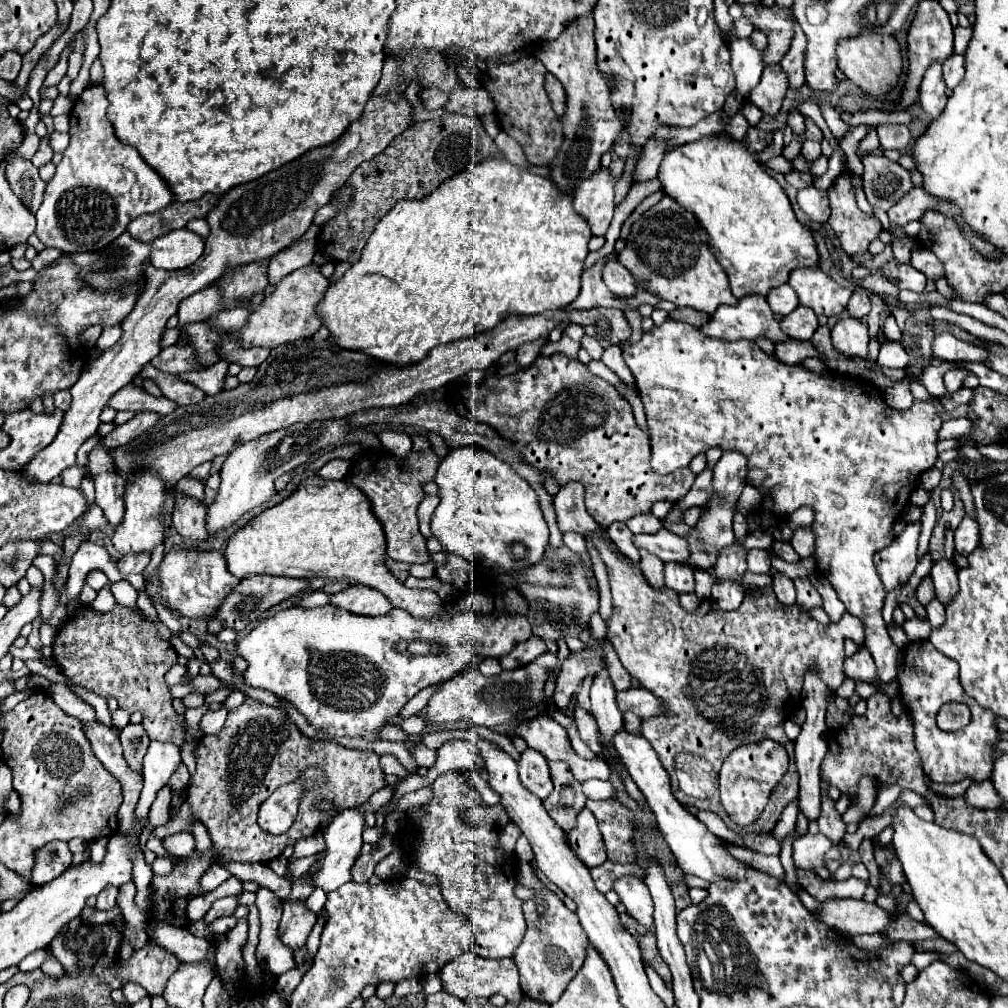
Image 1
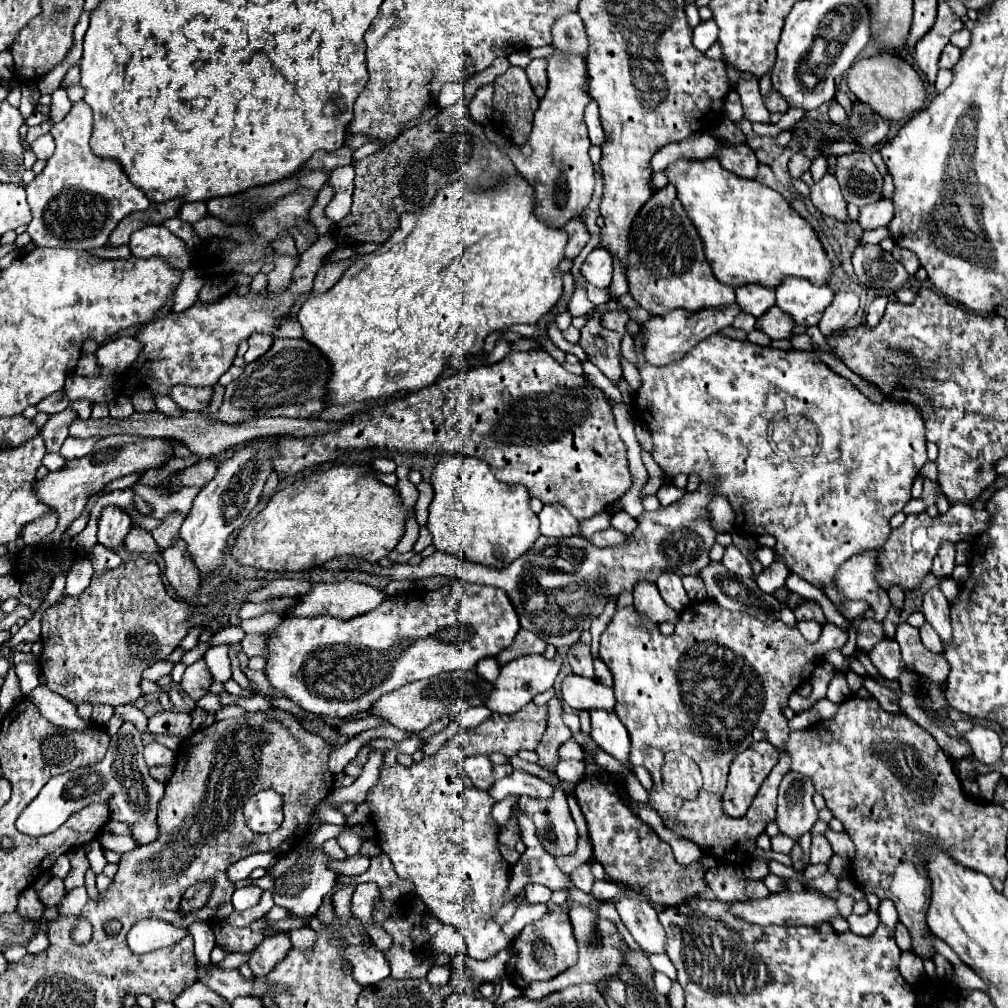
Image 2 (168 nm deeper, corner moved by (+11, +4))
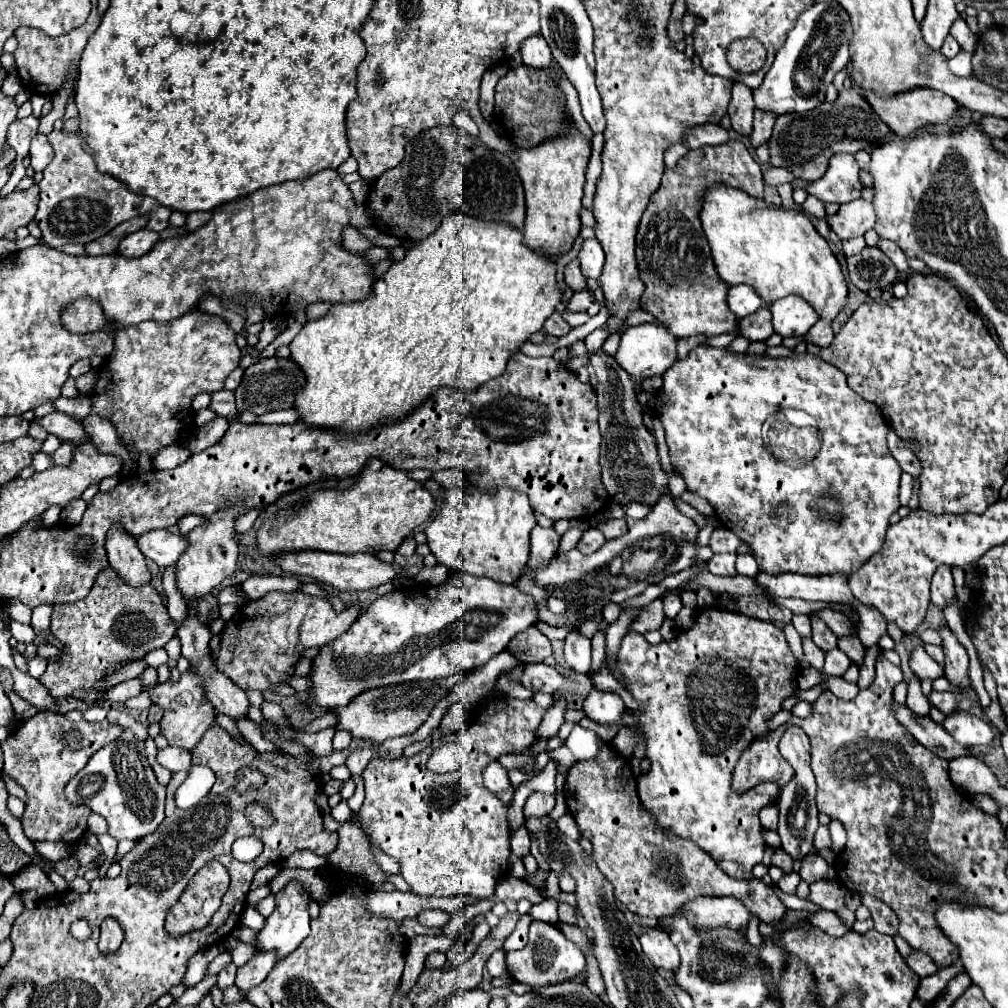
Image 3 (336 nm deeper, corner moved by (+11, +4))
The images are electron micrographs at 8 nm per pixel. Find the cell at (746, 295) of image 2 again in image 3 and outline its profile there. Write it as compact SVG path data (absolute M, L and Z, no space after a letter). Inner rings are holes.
M734 285L728 289L728 297L726 297L728 307L732 309L732 313L736 313L738 319L758 311L762 307L760 297L756 295L756 291L748 285Z

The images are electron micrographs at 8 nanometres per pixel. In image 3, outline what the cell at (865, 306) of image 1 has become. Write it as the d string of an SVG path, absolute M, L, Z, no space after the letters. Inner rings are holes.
M820 319L820 321L808 331L808 335L804 337L806 343L814 343L814 345L818 345L818 347L828 347L828 345L832 343L832 339L834 339L832 325L830 325L828 321L822 321L822 319Z

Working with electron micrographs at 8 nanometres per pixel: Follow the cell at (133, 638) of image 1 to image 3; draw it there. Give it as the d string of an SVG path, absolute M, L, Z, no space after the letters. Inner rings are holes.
M110 567L98 575L96 585L84 599L54 605L50 629L66 645L59 659L48 660L48 669L40 677L52 697L70 697L76 689L96 689L94 683L104 677L108 667L164 647L176 633L176 625L168 617L158 591L152 585L130 587Z

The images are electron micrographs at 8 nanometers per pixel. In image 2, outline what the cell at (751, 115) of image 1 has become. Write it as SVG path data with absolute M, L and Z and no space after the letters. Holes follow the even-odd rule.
M730 91L728 97L726 97L726 103L724 103L724 115L734 121L734 123L740 123L744 119L744 111L742 111L742 105L740 105L740 97L736 91Z

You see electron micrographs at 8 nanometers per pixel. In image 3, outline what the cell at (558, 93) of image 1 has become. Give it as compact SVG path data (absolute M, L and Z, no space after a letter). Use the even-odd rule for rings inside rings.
M536 35L536 37L528 37L522 41L520 45L520 55L522 55L522 61L524 65L530 65L530 67L548 67L550 61L552 61L552 53L550 53L550 47L548 43L544 41L542 35Z

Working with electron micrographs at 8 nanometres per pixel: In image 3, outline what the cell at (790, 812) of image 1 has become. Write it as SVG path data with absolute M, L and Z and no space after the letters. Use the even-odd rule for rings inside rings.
M818 881L810 885L810 901L828 911L838 911L844 907L846 889L836 881Z

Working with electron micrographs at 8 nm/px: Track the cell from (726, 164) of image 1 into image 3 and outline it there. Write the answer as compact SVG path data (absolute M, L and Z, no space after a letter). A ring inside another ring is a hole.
M714 185L708 189L704 197L700 219L702 219L704 233L708 237L710 249L712 249L716 271L722 277L722 281L726 281L728 285L740 285L740 283L750 285L760 295L764 305L770 305L770 301L782 299L786 295L804 297L804 301L808 301L812 309L816 309L818 317L826 321L834 321L838 313L844 311L848 289L846 289L846 281L844 281L840 263L836 261L828 243L820 237L820 233L814 229L814 225L808 221L804 213L788 211L782 207L778 209L776 205L770 205L766 201L748 197L740 189L732 189L726 185Z

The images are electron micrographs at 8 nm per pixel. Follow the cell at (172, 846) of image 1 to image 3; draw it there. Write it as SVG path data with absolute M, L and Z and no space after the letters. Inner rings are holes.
M124 729L118 741L112 741L90 757L86 767L66 785L66 797L70 803L88 805L94 813L102 815L108 823L108 833L116 841L142 839L164 821L166 787L156 781L144 753L144 741L138 741L130 729Z

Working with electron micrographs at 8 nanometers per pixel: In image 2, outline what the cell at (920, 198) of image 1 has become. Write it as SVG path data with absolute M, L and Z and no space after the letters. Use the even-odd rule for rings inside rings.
M880 199L880 201L870 203L870 205L860 209L858 223L864 229L876 229L876 227L882 227L882 225L888 225L892 221L892 215L894 215L892 199Z

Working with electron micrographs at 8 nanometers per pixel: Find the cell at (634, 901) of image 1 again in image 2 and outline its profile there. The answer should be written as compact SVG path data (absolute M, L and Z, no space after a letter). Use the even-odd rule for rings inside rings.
M630 899L616 903L622 923L632 933L636 943L648 953L664 953L664 929L658 921L658 913L652 905L634 905Z

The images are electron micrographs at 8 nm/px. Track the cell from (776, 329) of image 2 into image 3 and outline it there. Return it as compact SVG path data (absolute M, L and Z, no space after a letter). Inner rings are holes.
M760 307L756 313L742 317L738 321L740 335L746 337L748 341L766 341L774 329L772 329L772 315L768 307Z

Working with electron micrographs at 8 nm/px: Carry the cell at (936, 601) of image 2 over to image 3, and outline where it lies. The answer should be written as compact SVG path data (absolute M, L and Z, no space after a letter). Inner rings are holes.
M942 627L940 637L944 639L944 655L946 655L946 667L944 677L960 689L970 689L970 677L968 677L968 655L966 649L956 641L952 631L948 627Z

